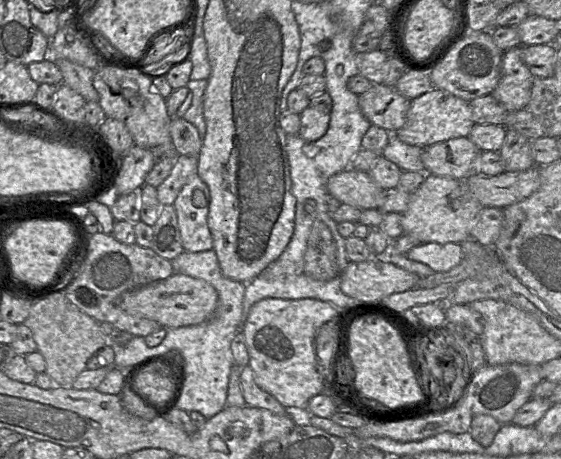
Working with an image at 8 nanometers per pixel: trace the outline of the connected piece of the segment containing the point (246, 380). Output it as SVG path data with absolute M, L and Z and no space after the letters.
M249 365L240 369L240 384L246 405L267 409L276 415L289 415L288 410L274 396L256 384Z

